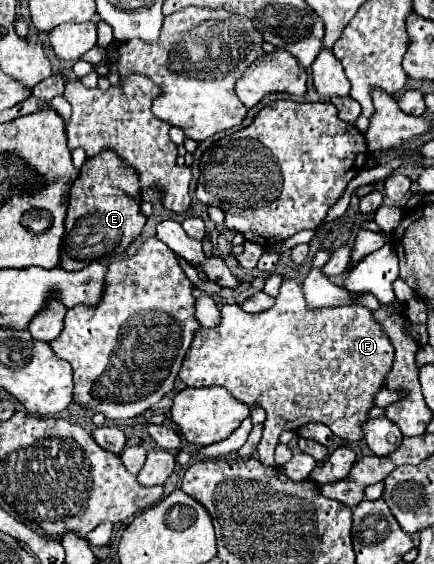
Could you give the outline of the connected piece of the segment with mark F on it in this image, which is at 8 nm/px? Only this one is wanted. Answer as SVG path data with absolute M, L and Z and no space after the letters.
M284 280L278 302L270 310L248 314L238 304L232 304L224 306L220 314L222 320L216 328L200 328L196 332L178 378L190 388L224 386L236 400L250 408L262 406L268 412L264 424L264 450L258 450L262 464L276 466L274 448L284 430L298 430L310 422L326 424L334 436L348 442L364 438L362 426L370 420L368 410L374 406L374 394L384 388L394 362L394 346L376 322L372 310L358 302L310 310L302 286L296 280Z

